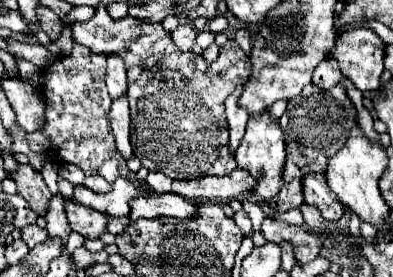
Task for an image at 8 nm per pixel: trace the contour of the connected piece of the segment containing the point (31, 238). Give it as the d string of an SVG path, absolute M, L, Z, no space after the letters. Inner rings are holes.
M28 225L28 227L20 229L20 233L22 233L22 239L26 241L26 245L28 245L30 249L32 249L34 245L46 241L46 237L48 237L46 229L42 229L42 227L38 227L38 225Z

